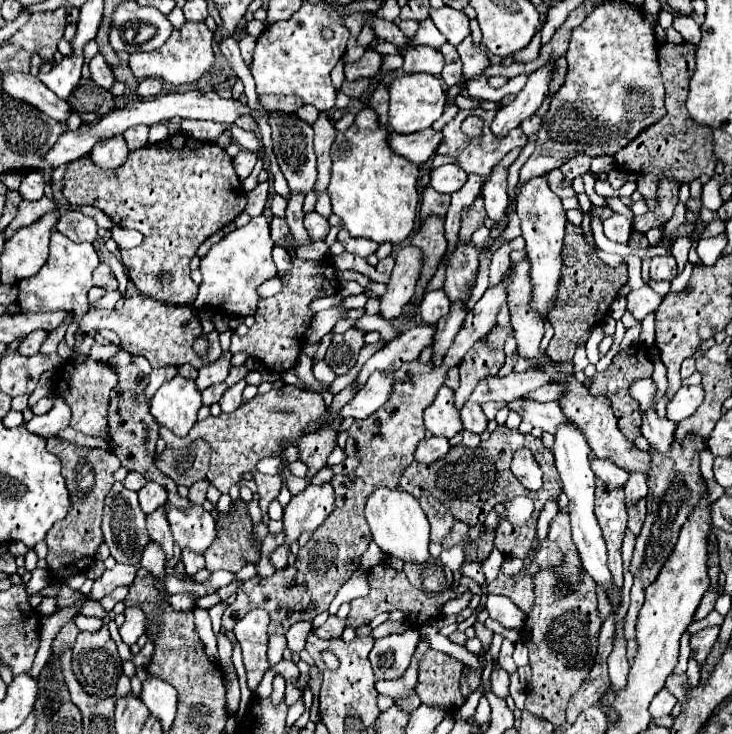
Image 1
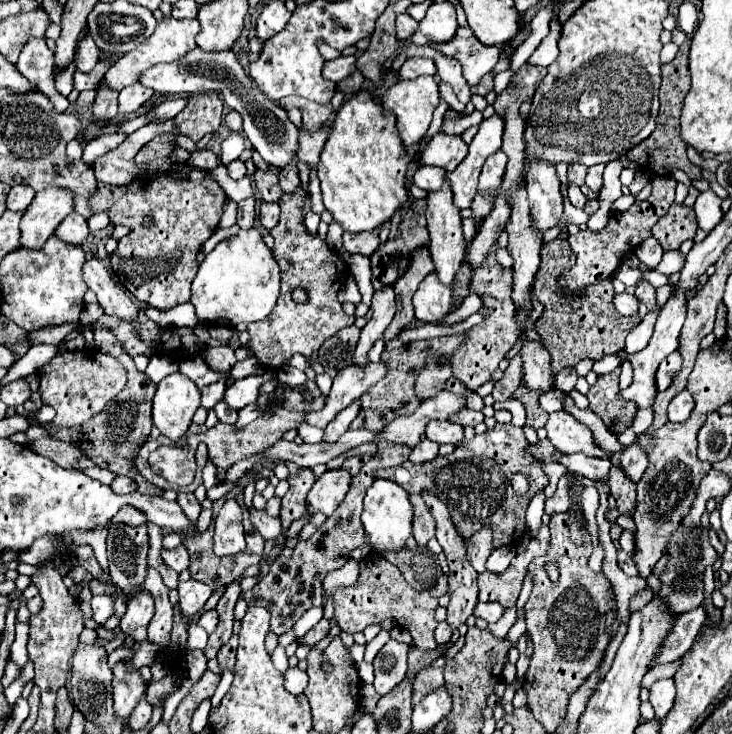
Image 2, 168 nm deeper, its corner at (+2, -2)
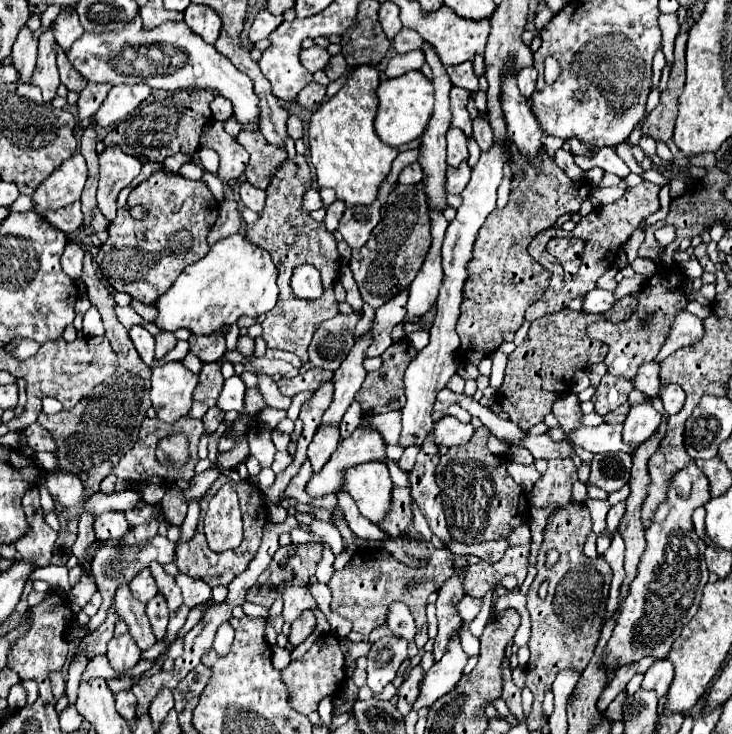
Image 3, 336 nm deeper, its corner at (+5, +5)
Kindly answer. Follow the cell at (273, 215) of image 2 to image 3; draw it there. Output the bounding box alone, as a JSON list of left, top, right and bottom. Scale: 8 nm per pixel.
[240,183,266,213]

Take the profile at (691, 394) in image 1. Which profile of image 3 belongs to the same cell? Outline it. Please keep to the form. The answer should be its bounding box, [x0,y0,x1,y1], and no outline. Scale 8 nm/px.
[660,385,684,415]

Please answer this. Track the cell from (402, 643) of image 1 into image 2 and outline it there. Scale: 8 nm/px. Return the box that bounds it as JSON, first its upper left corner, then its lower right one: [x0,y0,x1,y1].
[373,640,407,696]

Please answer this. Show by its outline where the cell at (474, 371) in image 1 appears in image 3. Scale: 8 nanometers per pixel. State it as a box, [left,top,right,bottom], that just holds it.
[456,155,592,365]

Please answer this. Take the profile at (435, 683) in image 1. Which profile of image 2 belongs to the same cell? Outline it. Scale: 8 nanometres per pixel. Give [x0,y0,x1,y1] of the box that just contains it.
[411,668,445,706]

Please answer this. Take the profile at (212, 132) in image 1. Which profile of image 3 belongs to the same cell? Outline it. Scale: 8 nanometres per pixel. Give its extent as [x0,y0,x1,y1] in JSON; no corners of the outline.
[98,145,142,221]

